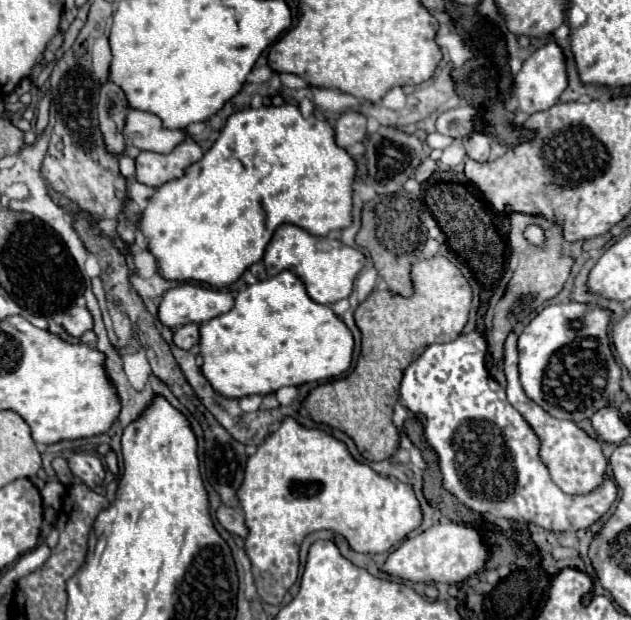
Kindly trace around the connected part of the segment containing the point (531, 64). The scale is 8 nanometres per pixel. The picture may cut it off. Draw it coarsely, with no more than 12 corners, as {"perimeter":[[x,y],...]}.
{"perimeter":[[552,40],[514,76],[516,112],[548,110],[568,86]]}

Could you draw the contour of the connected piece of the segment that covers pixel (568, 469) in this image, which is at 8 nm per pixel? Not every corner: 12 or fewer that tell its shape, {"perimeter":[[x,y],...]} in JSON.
{"perimeter":[[516,334],[504,344],[508,400],[540,440],[564,492],[594,490],[607,459],[574,422],[546,414],[518,380]]}

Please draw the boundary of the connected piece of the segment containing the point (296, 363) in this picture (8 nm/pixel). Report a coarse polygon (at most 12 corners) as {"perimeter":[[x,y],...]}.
{"perimeter":[[290,270],[200,324],[226,398],[344,374],[354,338]]}

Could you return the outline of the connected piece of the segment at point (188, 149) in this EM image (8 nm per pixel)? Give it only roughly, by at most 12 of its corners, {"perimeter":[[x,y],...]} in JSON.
{"perimeter":[[193,140],[170,154],[140,152],[136,180],[158,188],[202,158]]}

